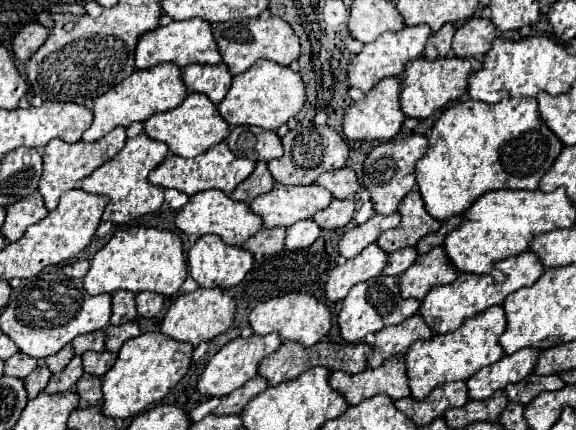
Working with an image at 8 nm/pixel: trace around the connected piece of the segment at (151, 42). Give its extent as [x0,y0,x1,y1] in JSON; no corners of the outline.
[134,19,222,69]

